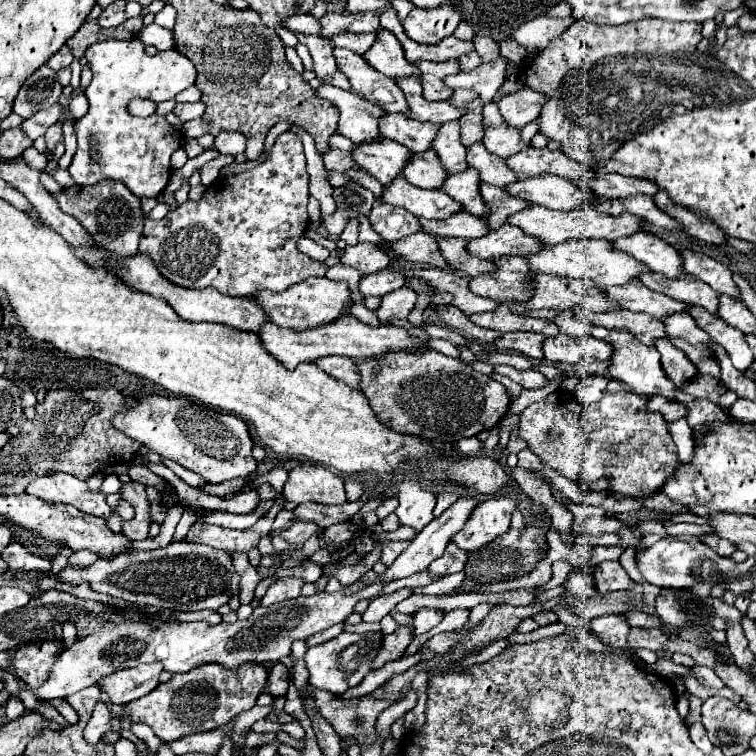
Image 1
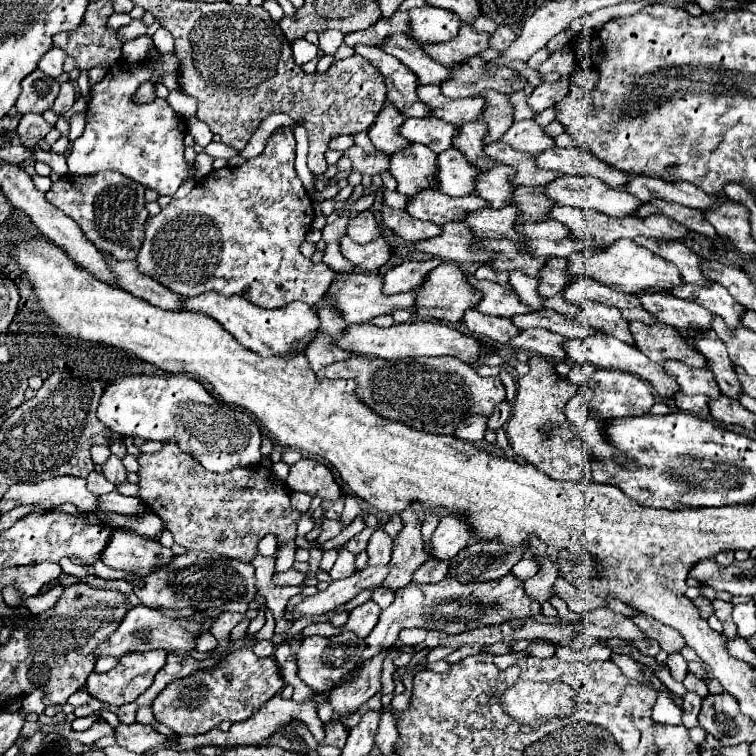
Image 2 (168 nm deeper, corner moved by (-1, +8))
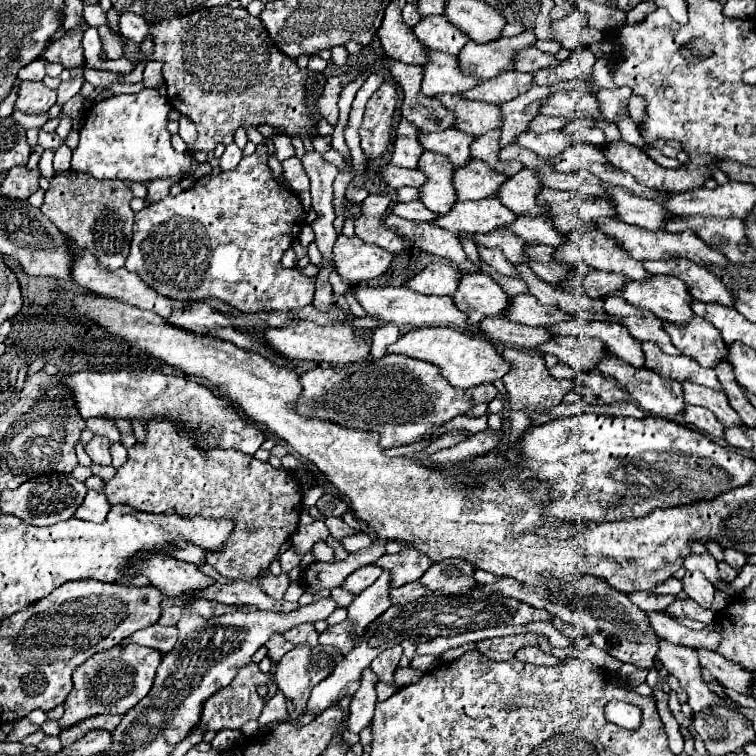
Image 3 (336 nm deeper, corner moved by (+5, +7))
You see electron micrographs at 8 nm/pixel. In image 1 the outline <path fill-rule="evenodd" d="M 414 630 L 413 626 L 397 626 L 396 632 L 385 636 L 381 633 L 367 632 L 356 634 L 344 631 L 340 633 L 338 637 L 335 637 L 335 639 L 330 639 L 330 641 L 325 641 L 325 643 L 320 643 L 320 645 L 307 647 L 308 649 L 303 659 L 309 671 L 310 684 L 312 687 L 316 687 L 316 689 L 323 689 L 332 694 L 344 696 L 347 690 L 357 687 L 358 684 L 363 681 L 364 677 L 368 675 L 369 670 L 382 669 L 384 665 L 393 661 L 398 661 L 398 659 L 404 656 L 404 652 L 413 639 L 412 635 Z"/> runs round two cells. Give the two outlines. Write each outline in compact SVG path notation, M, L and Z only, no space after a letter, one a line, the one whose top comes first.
M397 626L396 632L383 636L380 651L370 665L369 670L382 669L384 665L398 661L412 641L413 626Z
M344 631L335 639L307 647L303 658L309 671L309 682L316 689L323 689L338 696L344 696L347 690L357 687L368 675L370 665L380 651L383 634L381 633L349 633Z

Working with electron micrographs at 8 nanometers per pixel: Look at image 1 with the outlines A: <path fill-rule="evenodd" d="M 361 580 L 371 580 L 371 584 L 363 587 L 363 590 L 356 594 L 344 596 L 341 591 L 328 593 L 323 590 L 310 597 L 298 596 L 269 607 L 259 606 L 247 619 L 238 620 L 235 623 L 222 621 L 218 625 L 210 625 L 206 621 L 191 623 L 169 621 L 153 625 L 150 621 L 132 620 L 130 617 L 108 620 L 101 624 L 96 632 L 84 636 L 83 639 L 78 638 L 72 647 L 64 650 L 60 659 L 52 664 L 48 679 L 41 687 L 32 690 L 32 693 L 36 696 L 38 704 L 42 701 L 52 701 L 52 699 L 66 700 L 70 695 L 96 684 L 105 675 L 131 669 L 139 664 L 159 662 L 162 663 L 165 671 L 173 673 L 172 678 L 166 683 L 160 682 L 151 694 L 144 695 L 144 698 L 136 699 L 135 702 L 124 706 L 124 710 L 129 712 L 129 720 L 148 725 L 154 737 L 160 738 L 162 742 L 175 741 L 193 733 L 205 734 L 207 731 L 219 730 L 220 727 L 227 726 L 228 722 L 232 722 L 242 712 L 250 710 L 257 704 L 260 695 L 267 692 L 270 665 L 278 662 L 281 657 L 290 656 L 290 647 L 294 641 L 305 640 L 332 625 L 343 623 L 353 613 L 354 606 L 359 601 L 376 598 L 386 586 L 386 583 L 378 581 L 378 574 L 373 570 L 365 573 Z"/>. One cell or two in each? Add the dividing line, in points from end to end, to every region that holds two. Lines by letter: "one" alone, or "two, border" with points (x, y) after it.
A: two, border (269, 665), (247, 661), (228, 668), (215, 662), (208, 662), (186, 672), (173, 674)

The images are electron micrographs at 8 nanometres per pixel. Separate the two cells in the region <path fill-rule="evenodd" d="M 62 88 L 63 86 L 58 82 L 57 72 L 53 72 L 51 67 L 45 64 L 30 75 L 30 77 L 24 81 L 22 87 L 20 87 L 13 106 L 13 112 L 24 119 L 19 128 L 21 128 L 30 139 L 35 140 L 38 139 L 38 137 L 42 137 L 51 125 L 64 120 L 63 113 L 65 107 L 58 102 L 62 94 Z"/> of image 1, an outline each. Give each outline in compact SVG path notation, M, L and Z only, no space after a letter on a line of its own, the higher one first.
M48 65L39 67L20 87L13 112L22 119L31 119L38 111L49 109L59 101L63 86L58 82L57 72Z
M56 102L49 109L38 111L38 113L31 117L31 119L24 120L19 128L21 128L22 131L24 131L24 133L30 137L30 139L38 139L38 137L45 135L47 129L51 125L64 120L64 111L65 107L63 107L61 103Z

